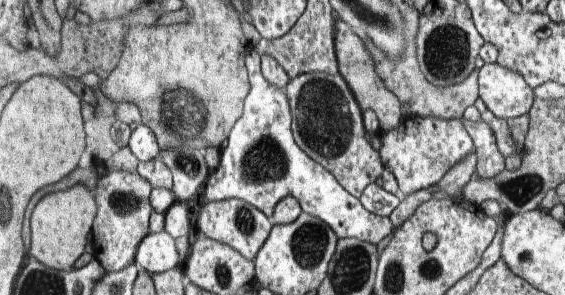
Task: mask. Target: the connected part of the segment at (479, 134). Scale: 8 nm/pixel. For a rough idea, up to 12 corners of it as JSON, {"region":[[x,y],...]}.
{"region":[[482,120],[461,122],[473,138],[480,179],[505,170],[490,126]]}

